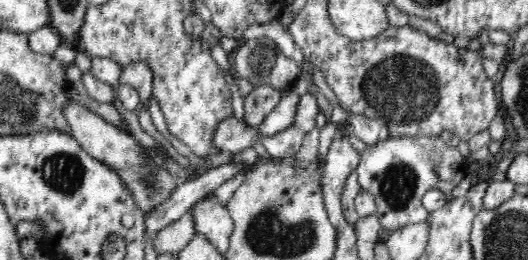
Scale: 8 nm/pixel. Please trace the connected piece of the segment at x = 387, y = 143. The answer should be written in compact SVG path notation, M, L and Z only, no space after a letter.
M402 136L389 137L374 145L366 146L355 172L358 174L361 189L372 194L376 204L374 214L378 217L383 233L386 234L402 229L404 225L424 223L430 215L430 212L422 206L424 194L430 189L439 189L444 194L452 192L468 173L468 168L458 148L448 147L441 136Z

